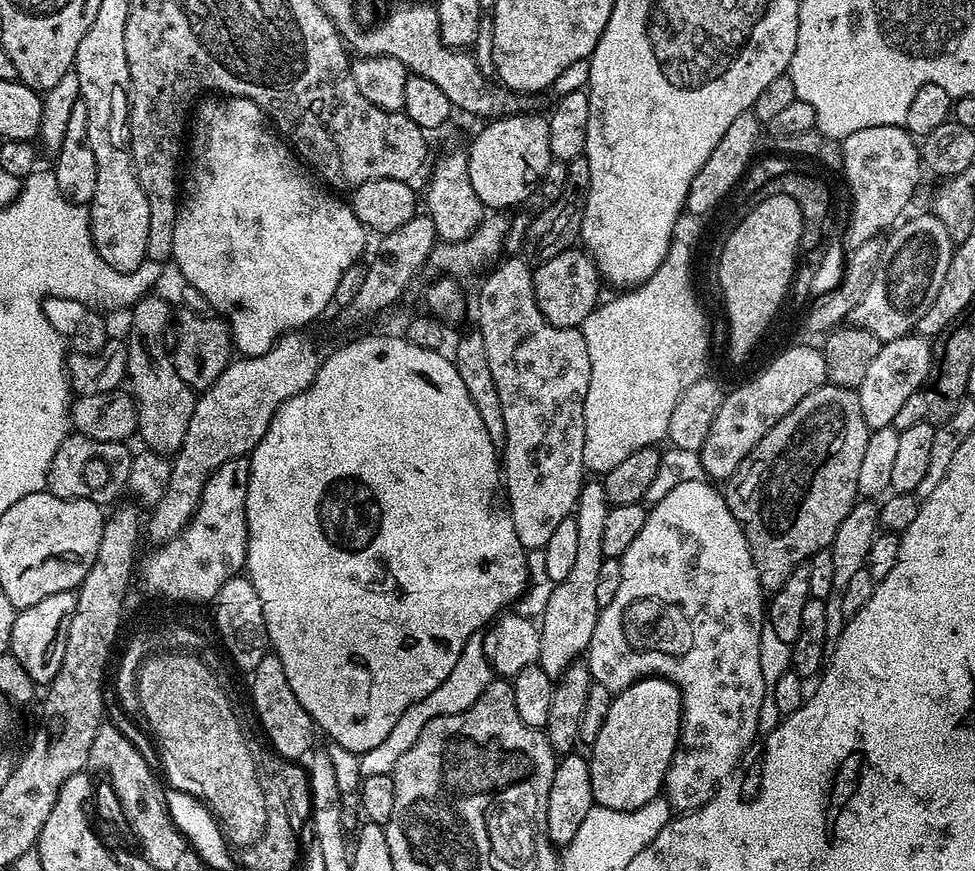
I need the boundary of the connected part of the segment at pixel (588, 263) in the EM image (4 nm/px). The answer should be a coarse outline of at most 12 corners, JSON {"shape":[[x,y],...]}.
{"shape":[[576,246],[535,265],[538,310],[579,328],[597,308],[602,281]]}

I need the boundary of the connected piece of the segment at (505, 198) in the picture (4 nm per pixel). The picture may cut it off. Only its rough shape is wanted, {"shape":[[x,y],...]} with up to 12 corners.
{"shape":[[540,114],[490,120],[467,145],[488,210],[537,191],[553,160]]}

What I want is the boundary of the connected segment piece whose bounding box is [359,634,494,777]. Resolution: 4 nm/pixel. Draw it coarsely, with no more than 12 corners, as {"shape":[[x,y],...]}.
{"shape":[[483,635],[472,636],[438,690],[414,702],[361,777],[392,773],[426,722],[474,706],[492,684]]}

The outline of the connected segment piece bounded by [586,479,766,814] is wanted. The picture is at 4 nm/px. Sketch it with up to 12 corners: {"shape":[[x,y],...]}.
{"shape":[[707,479],[647,509],[586,653],[678,685],[677,813],[760,732],[766,593]]}

